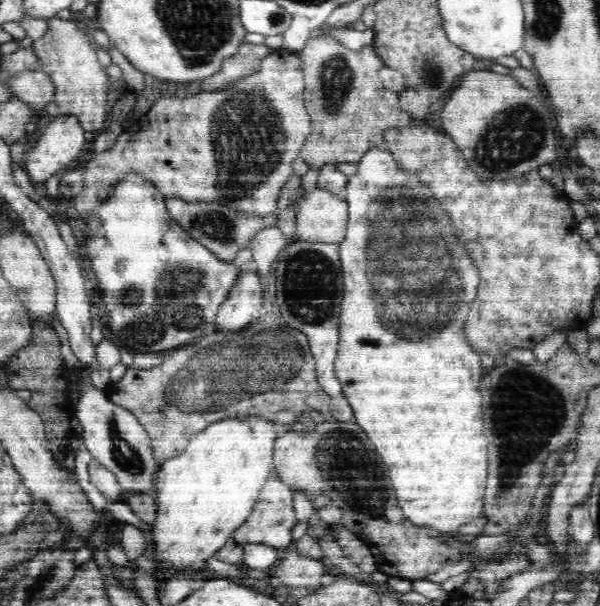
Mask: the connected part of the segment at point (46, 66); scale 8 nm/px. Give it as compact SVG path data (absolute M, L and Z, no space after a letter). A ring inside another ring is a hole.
M53 17L47 26L47 32L32 43L35 46L33 52L41 61L41 70L49 74L55 84L55 93L51 101L45 105L47 113L51 117L75 114L86 131L98 132L104 129L109 117L107 112L108 75L105 73L105 68L99 64L89 38L73 20L64 21Z

